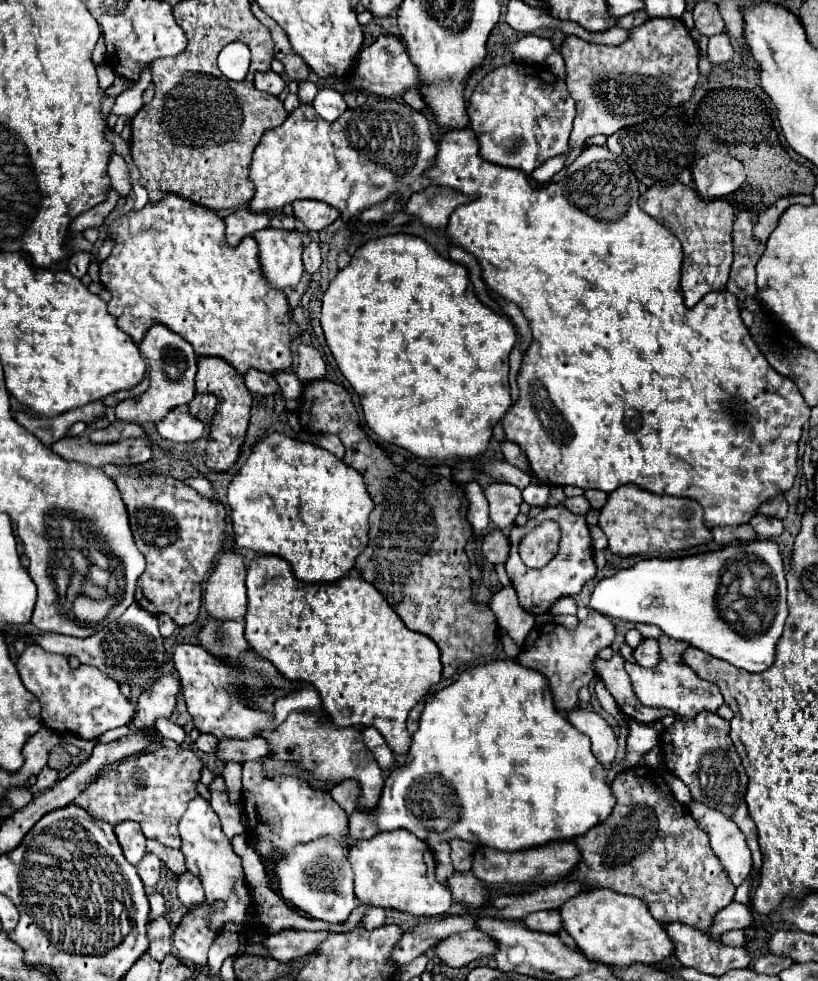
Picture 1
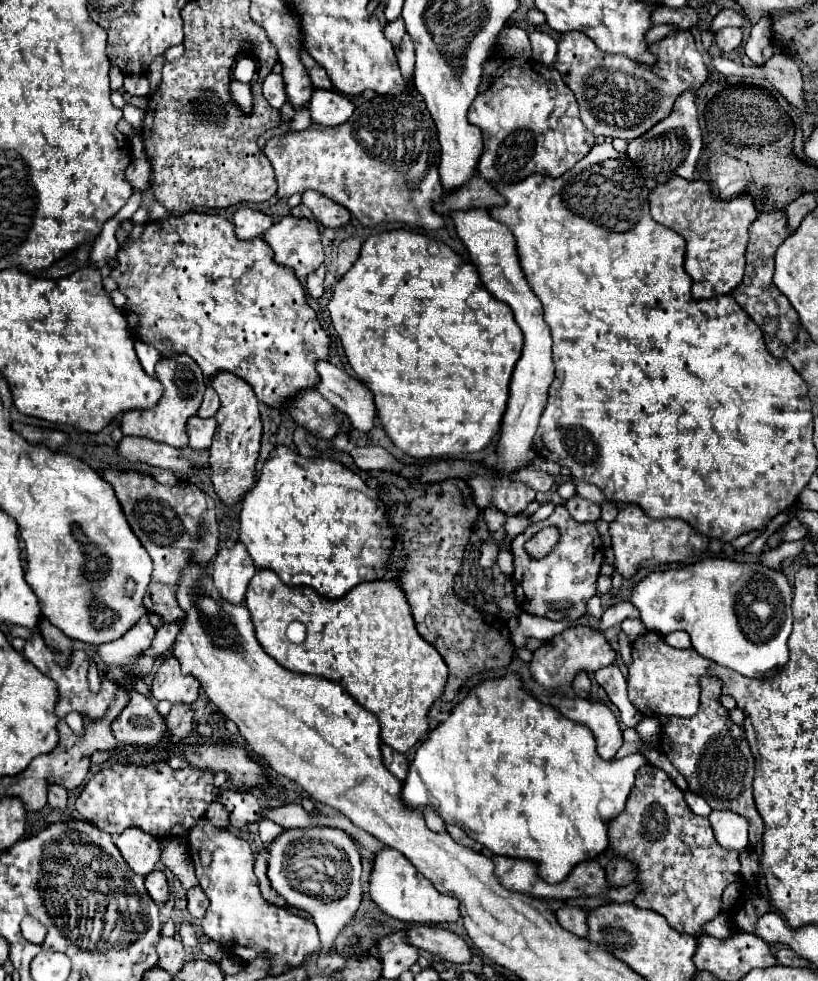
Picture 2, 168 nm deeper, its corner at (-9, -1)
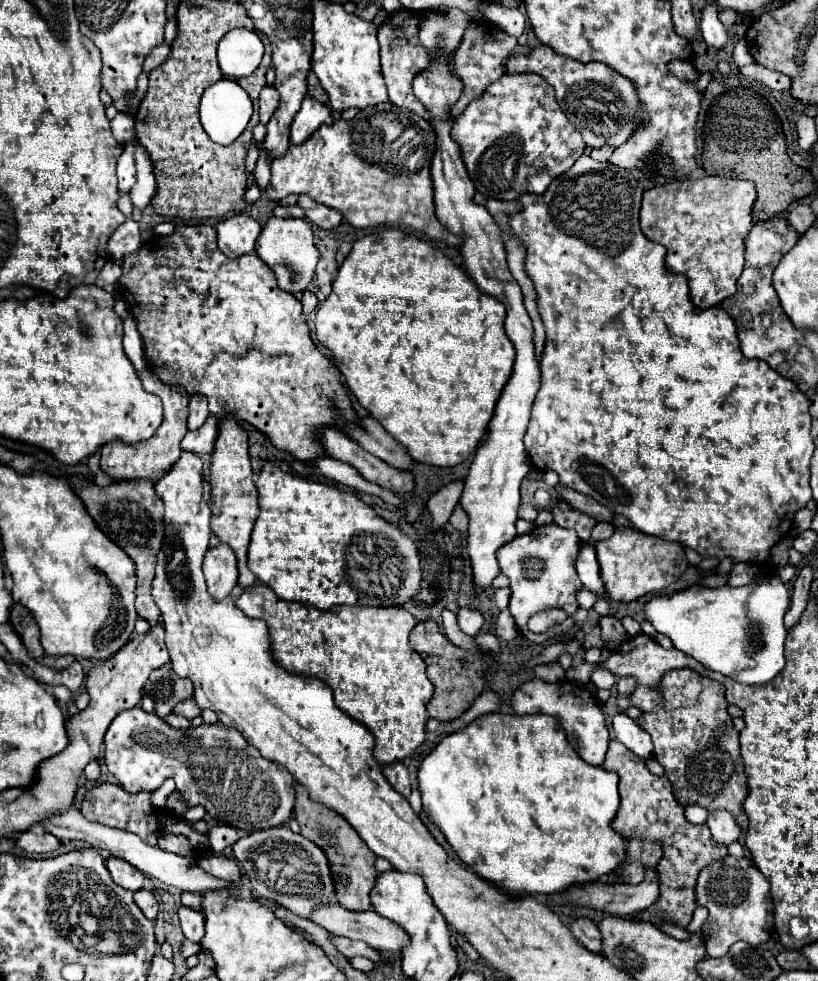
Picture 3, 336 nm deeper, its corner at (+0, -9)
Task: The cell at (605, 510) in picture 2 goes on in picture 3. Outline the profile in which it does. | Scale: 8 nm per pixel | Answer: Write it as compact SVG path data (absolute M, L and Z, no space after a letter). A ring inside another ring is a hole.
M598 523L596 527L594 527L594 531L592 531L592 535L590 535L590 541L594 541L594 543L598 543L598 541L604 541L604 539L608 539L612 533L614 533L614 525L610 525L610 523Z

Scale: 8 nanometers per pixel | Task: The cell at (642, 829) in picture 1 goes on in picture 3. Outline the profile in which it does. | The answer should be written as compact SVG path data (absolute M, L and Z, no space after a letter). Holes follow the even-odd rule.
M616 739L610 741L602 767L608 771L616 771L620 777L620 809L612 827L624 839L636 839L636 837L654 839L654 841L662 841L664 847L664 857L658 863L660 899L638 919L650 921L654 925L668 921L678 927L688 927L688 923L692 921L692 913L696 909L696 899L694 899L696 877L704 865L728 855L726 845L716 845L706 825L688 823L684 817L684 807L678 805L678 801L674 799L668 777L656 777L654 773L650 773L646 761L636 757L620 741Z

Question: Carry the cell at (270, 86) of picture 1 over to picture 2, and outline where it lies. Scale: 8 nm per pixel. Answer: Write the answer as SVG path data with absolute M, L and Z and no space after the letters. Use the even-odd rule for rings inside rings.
M271 73L269 77L265 77L265 81L263 81L263 95L269 101L269 105L277 107L277 109L287 101L285 83L283 83L283 77L279 73Z

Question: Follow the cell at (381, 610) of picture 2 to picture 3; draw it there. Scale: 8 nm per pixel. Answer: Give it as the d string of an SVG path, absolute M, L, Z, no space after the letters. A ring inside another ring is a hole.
M254 585L246 589L238 599L236 605L244 615L264 619L270 627L272 635L272 651L276 661L292 671L302 675L312 675L326 685L330 685L334 693L334 703L338 709L342 709L348 717L362 723L372 731L376 737L374 747L374 759L382 765L390 765L396 761L406 759L412 755L426 739L426 701L430 701L434 693L434 685L426 677L426 665L420 659L416 651L412 651L408 643L410 631L416 627L416 619L402 607L350 607L340 605L326 611L320 609L308 609L302 603L290 603L266 587L266 585Z

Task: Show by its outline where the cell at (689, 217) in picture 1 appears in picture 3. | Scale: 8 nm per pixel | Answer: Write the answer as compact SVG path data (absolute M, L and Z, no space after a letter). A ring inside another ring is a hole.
M704 175L696 181L676 179L644 191L640 229L650 241L666 247L666 267L688 277L696 307L714 307L736 293L736 281L744 267L744 239L754 227L754 201L752 181L720 175Z

